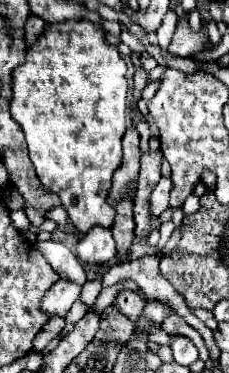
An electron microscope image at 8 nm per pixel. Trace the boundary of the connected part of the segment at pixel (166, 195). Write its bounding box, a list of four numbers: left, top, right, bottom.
[150,177,172,215]

